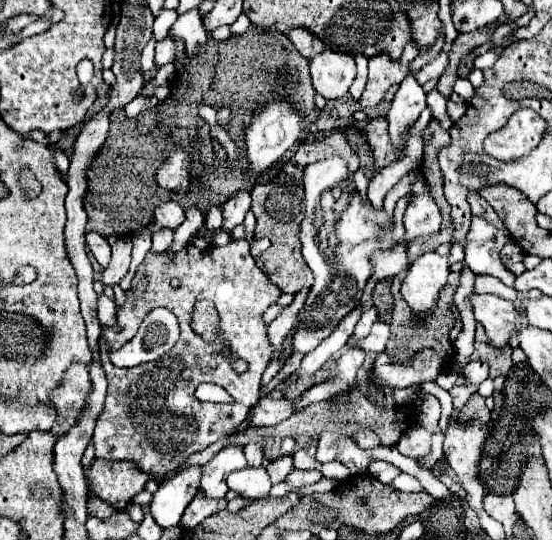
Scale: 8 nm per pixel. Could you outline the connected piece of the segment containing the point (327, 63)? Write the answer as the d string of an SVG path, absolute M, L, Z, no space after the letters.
M324 49L324 53L310 61L310 75L316 93L320 93L324 99L334 101L348 93L350 83L356 75L356 63L354 57L346 53Z

